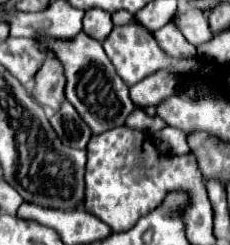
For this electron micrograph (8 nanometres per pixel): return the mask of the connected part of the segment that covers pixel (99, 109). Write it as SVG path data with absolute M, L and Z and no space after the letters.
M81 31L77 33L77 39L71 39L69 43L49 43L49 47L53 47L53 55L65 67L65 97L69 95L67 101L77 109L77 113L91 127L91 131L103 133L113 127L125 125L125 119L137 109L137 105L131 101L127 83L117 75L101 43Z

